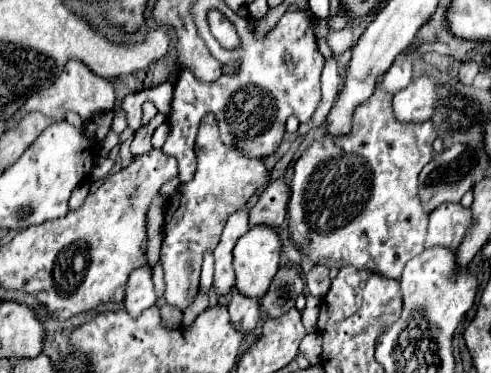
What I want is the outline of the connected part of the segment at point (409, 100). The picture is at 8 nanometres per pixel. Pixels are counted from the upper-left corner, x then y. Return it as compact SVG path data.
M420 76L394 96L394 116L398 122L426 122L434 114L438 86L430 76Z

